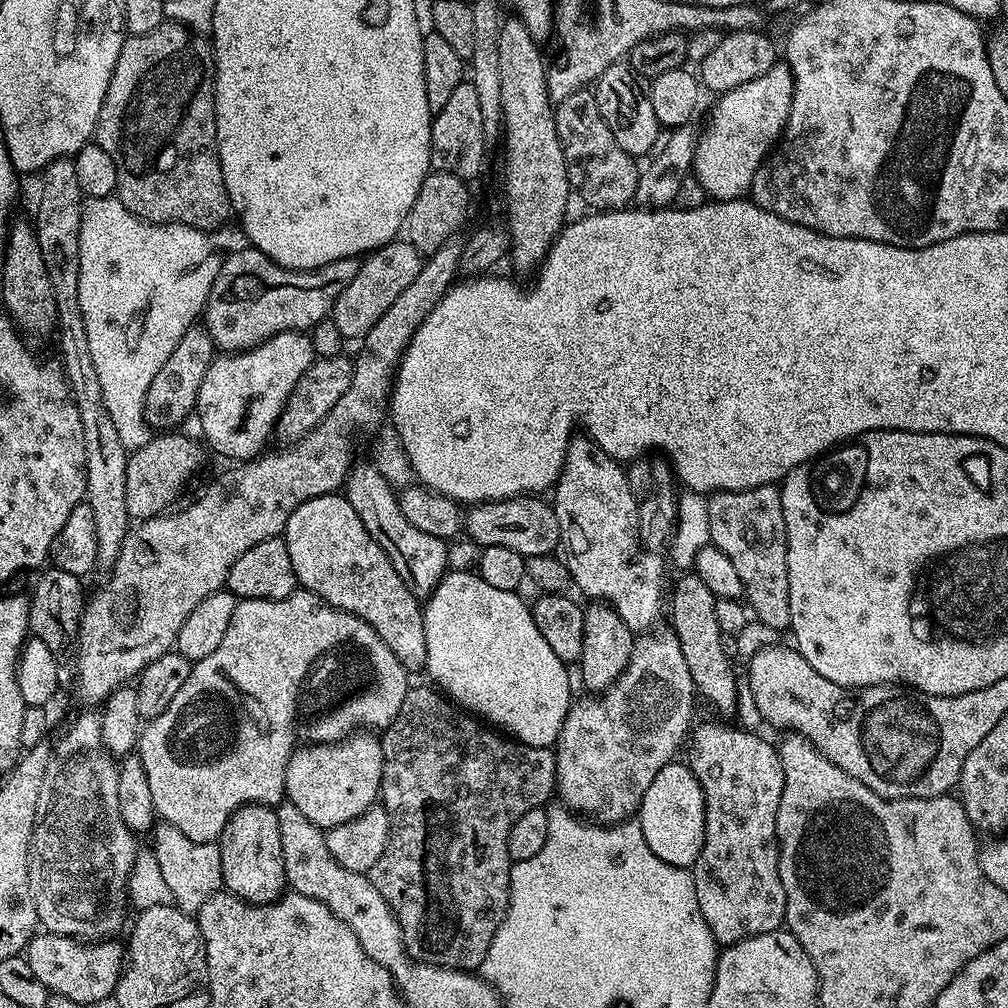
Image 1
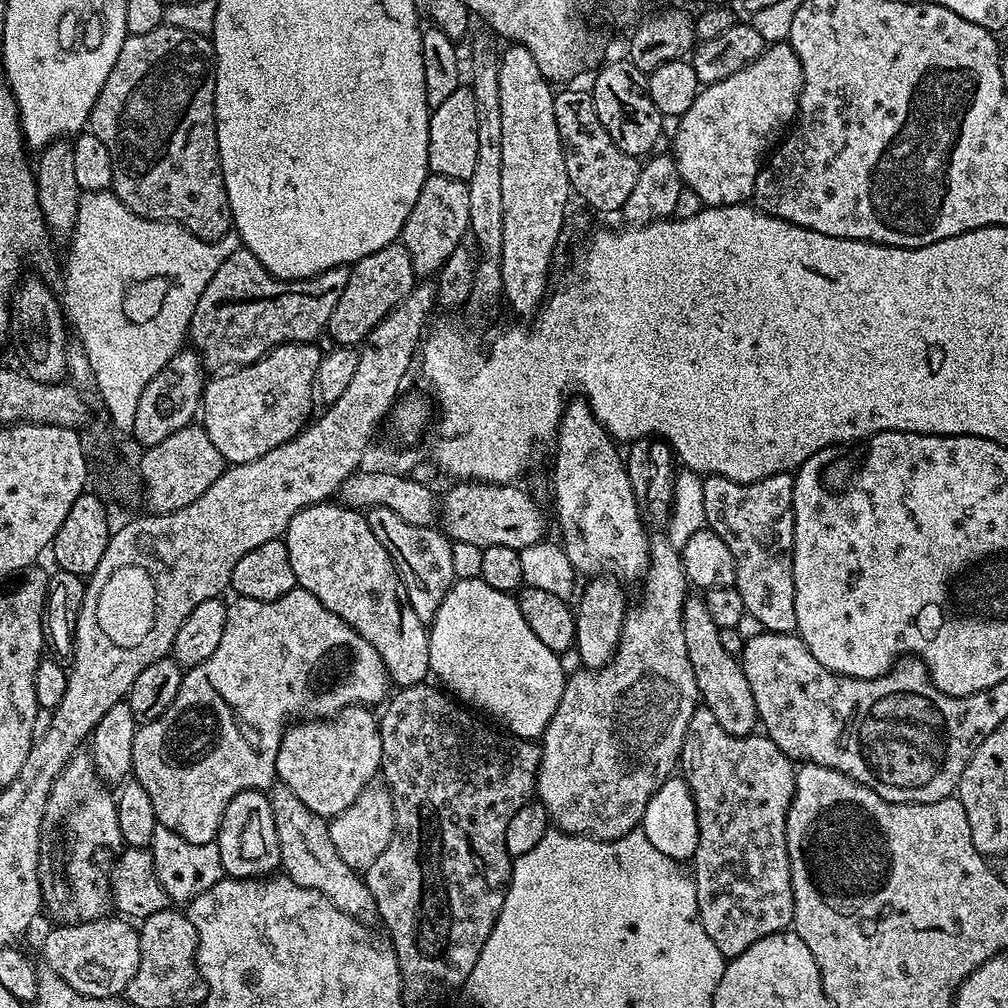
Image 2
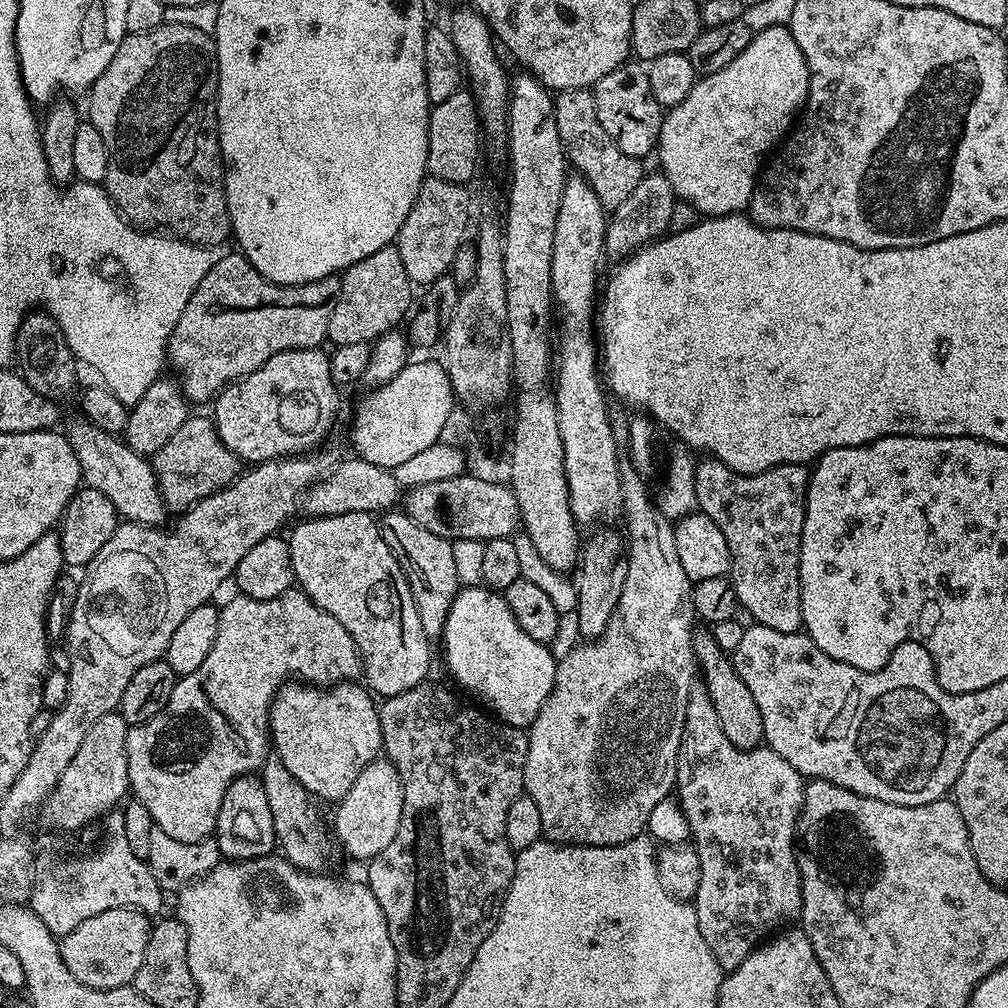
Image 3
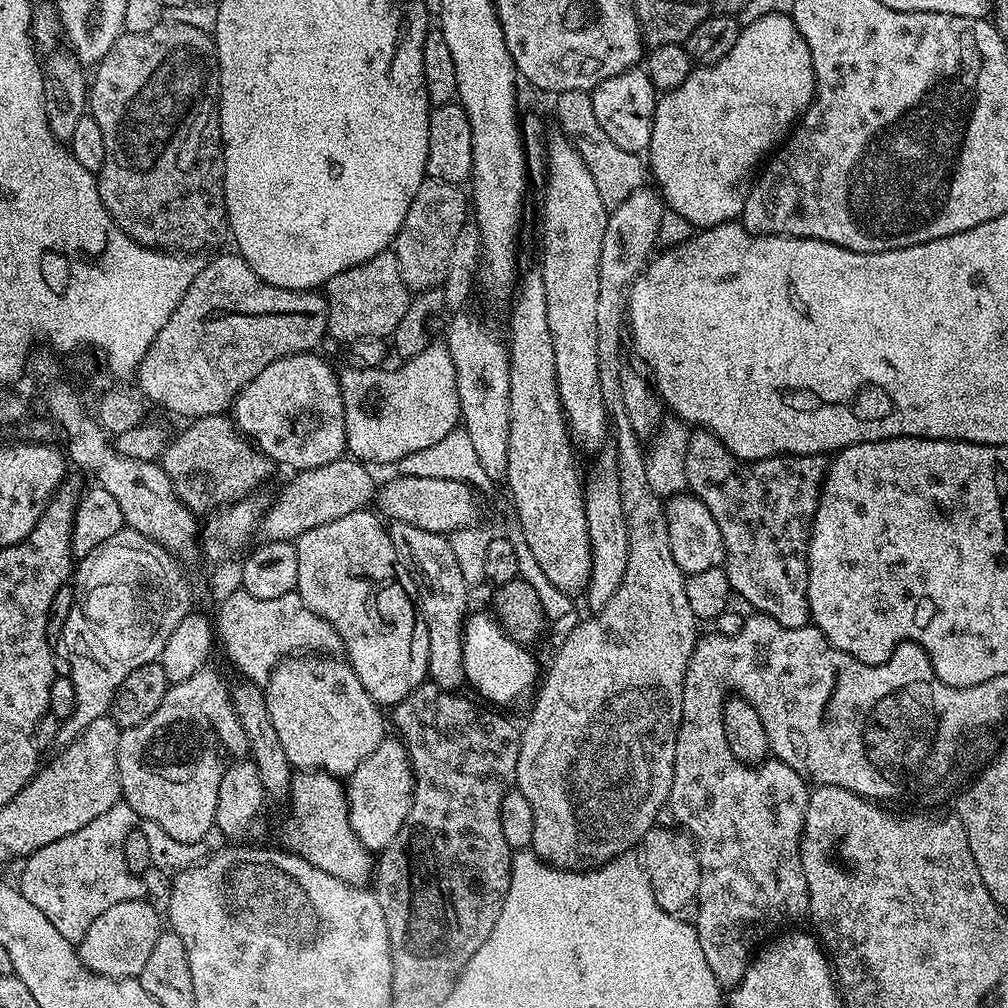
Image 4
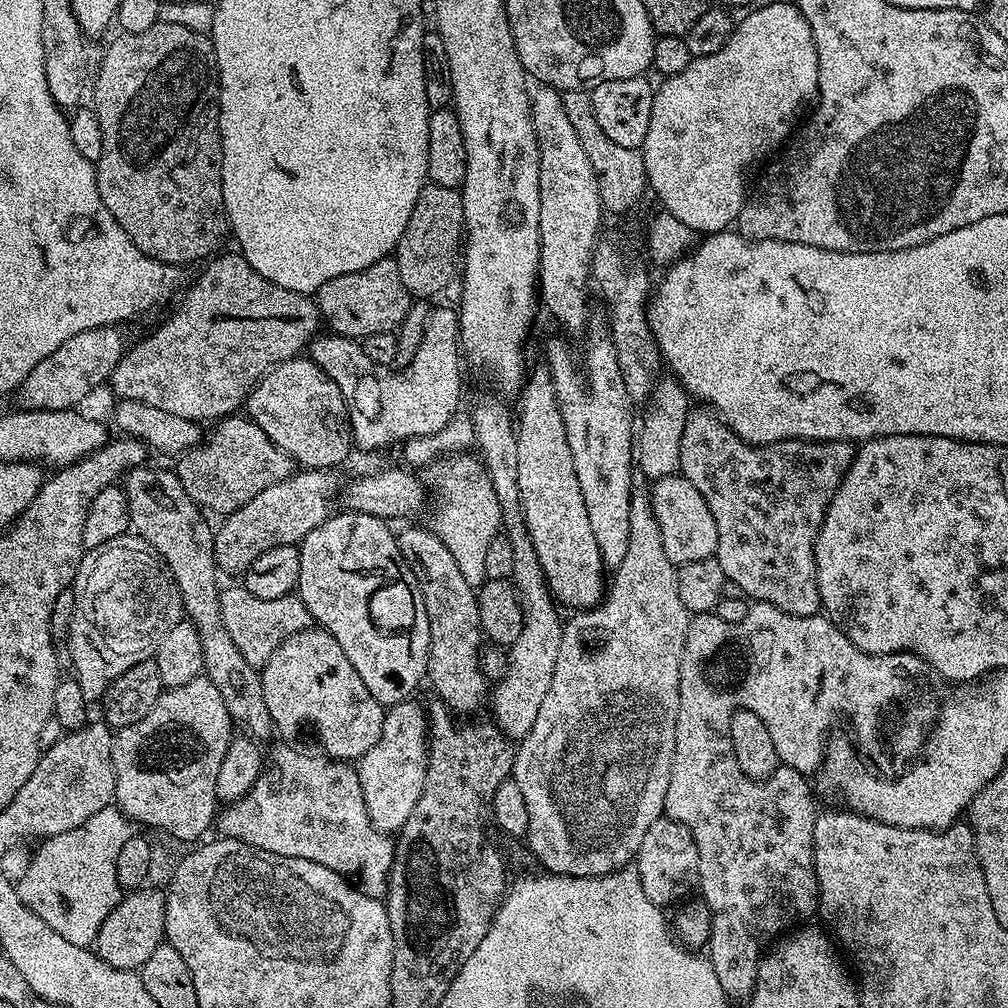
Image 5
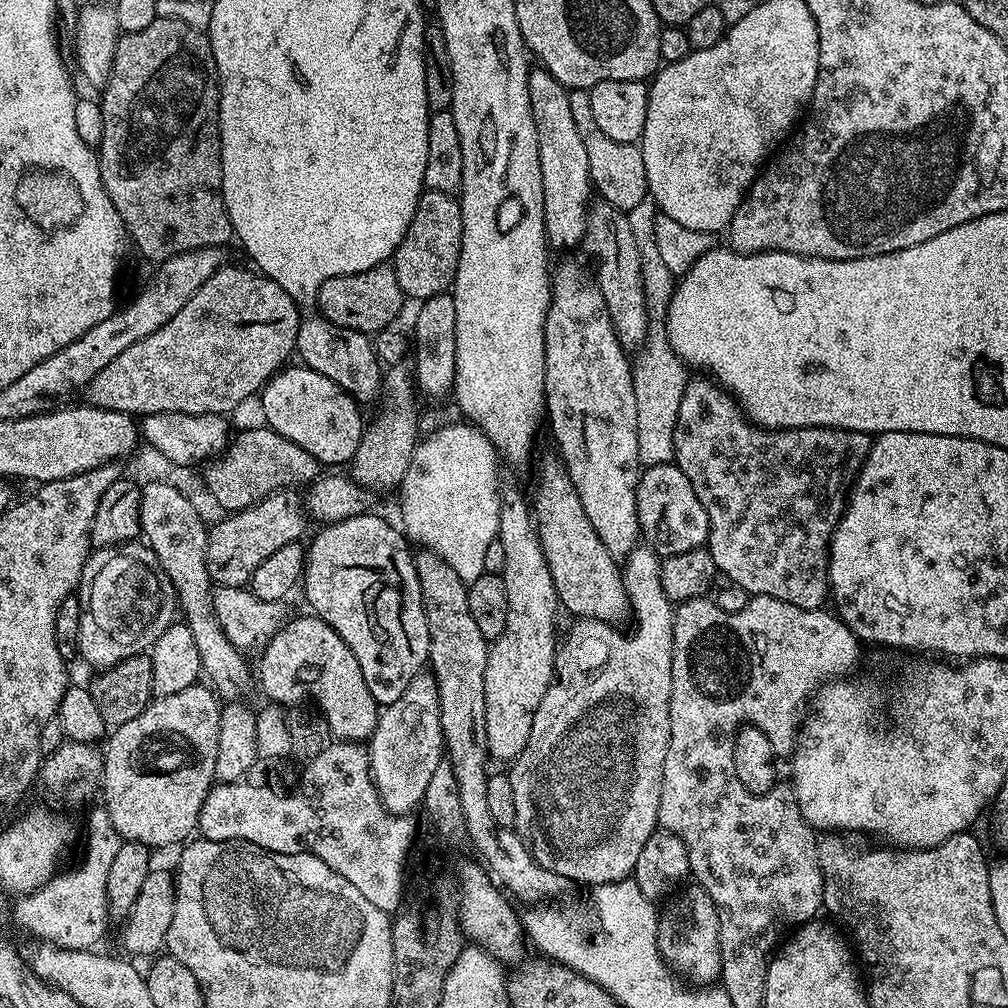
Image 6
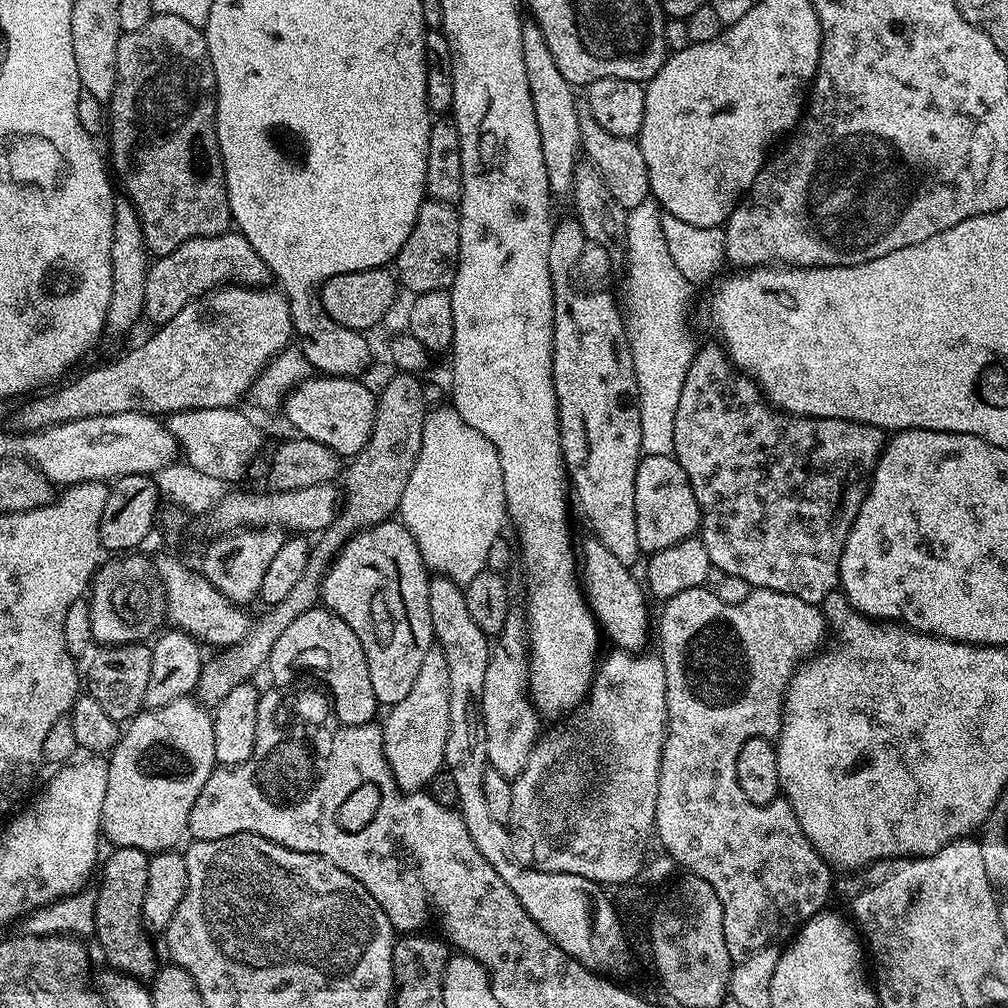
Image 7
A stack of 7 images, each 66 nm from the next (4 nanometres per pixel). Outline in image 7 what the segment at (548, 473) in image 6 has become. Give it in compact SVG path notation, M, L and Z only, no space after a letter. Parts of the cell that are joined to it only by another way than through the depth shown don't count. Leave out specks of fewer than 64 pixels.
M588 538L582 548L582 563L578 572L582 577L584 599L596 616L597 625L603 635L613 640L615 647L624 652L643 653L648 644L648 631L653 631L654 620L648 617L648 600L646 588L639 579L632 577L633 569L629 565L618 562L606 546L595 538Z

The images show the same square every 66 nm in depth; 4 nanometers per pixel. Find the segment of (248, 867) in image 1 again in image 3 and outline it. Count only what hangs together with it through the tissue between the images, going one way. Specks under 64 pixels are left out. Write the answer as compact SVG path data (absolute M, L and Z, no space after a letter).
M255 775L239 776L234 782L230 782L218 810L214 837L225 861L253 860L259 856L273 855L277 847L274 818L270 818L266 790Z

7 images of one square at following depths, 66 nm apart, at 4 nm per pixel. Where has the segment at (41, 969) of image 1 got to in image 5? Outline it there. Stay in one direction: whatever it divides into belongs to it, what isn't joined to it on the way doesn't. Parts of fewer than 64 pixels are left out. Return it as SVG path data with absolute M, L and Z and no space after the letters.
M141 886L135 890L129 891L116 905L112 913L102 922L101 929L98 930L97 938L94 943L94 951L97 956L101 956L107 964L115 968L126 968L129 970L138 970L158 950L158 946L165 943L164 923L166 922L166 896L163 891L156 888Z

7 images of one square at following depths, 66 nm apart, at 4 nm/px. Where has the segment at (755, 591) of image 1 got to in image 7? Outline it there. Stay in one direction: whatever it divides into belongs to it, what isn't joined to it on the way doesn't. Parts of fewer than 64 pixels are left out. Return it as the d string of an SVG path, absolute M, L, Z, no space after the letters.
M719 343L700 344L692 355L690 370L686 370L686 382L682 382L682 398L678 398L678 410L674 414L674 455L686 470L694 498L700 507L700 540L710 554L710 562L717 573L734 578L746 578L753 588L778 590L787 596L802 598L802 602L823 605L824 599L837 591L840 583L840 559L850 526L864 501L866 481L876 467L880 452L886 443L885 429L875 428L862 422L842 418L818 418L817 416L790 416L774 410L768 403L760 385L750 376L745 376L731 360Z

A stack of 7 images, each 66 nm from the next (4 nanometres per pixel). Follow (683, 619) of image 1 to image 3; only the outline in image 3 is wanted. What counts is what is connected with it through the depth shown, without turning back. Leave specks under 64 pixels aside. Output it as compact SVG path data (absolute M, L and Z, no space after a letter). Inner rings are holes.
M711 630L693 631L692 645L696 651L696 663L702 673L703 683L714 702L714 711L718 714L718 726L722 726L722 734L730 738L730 742L738 750L750 752L759 749L765 743L764 727L762 726L762 710L758 710L758 702L754 702L754 694L746 687L746 682L736 673L729 653L714 642ZM761 744L761 745L760 745Z

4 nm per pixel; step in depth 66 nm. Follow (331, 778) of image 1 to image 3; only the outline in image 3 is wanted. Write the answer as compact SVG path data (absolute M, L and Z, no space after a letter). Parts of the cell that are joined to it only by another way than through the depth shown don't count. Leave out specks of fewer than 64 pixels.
M303 682L283 684L272 699L268 727L275 759L280 760L282 766L286 766L290 774L294 774L294 778L298 778L309 796L320 802L340 801L350 790L350 786L358 782L358 774L362 774L362 770L366 770L366 766L370 766L370 762L374 762L381 755L384 746L377 701L373 693L360 682L331 686L309 686Z

